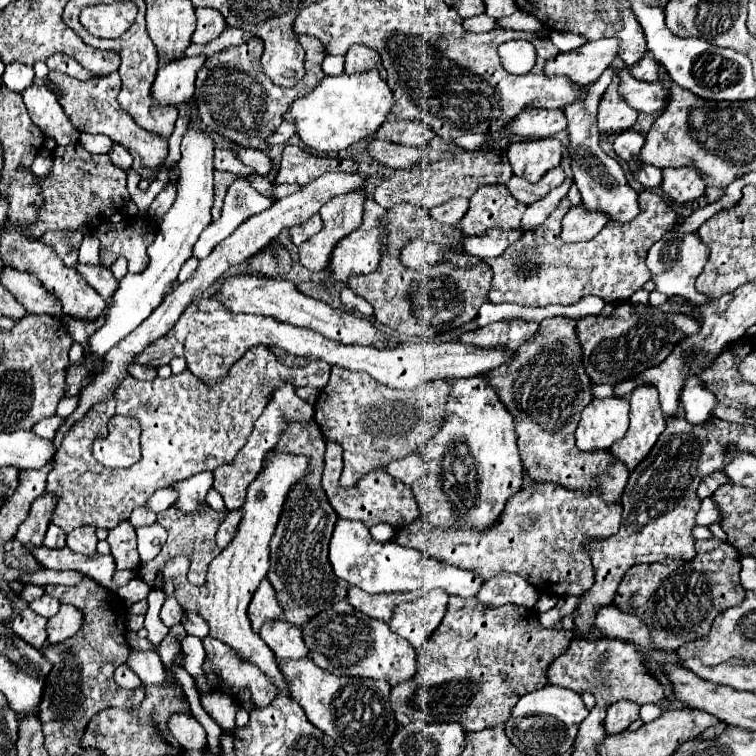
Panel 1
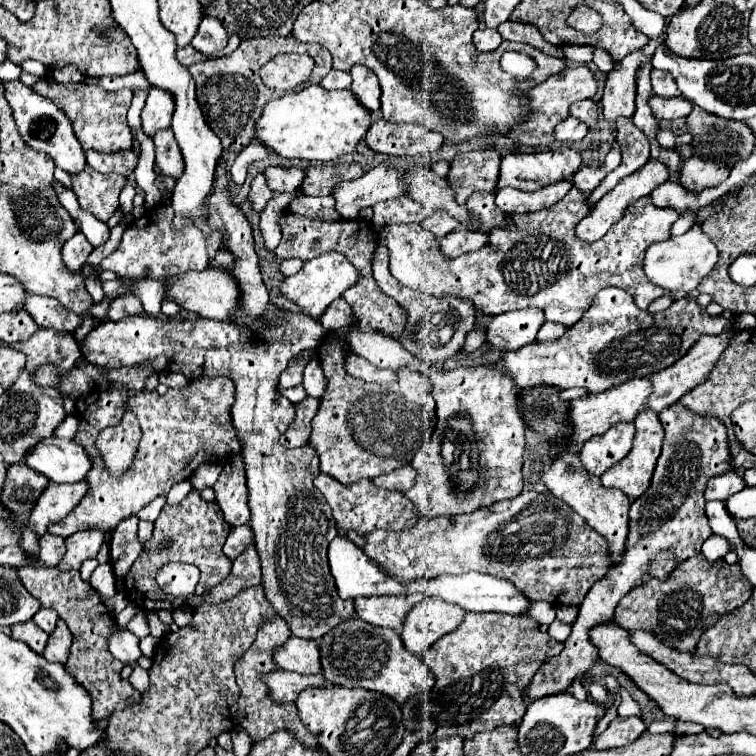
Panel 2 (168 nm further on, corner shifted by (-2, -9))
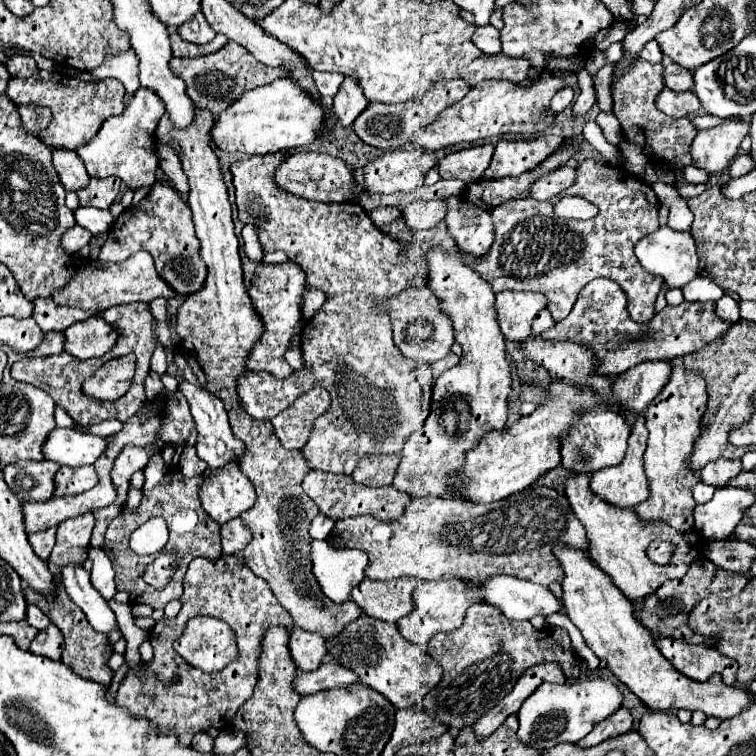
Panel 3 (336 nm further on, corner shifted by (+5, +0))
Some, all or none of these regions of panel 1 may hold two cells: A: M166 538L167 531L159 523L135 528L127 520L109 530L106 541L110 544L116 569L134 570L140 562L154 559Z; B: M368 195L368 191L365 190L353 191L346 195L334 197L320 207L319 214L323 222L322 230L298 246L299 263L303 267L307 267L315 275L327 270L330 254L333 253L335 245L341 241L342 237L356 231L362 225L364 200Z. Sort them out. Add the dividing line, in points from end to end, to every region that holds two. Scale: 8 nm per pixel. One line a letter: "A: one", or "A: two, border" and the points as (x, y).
A: two, border (135, 528), (136, 550), (140, 561)
B: one

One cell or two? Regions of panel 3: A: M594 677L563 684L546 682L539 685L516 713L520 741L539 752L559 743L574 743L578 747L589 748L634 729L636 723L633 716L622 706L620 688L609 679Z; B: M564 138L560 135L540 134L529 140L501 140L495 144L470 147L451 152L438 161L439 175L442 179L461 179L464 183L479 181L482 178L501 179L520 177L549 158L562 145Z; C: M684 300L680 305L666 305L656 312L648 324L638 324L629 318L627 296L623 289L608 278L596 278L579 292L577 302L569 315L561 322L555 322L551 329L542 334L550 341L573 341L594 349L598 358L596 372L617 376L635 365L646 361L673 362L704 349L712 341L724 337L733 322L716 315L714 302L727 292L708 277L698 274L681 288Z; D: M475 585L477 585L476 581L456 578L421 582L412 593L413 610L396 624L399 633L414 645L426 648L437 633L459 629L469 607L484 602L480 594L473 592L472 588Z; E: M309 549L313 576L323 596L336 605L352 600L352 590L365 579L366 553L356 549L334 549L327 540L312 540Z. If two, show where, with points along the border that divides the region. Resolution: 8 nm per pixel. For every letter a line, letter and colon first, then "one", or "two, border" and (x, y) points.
A: two, border (622, 706), (603, 718), (576, 744)
B: two, border (494, 145), (493, 154), (488, 166), (483, 171), (483, 177)
C: two, border (685, 300), (692, 302), (710, 300), (713, 302)
D: one
E: one

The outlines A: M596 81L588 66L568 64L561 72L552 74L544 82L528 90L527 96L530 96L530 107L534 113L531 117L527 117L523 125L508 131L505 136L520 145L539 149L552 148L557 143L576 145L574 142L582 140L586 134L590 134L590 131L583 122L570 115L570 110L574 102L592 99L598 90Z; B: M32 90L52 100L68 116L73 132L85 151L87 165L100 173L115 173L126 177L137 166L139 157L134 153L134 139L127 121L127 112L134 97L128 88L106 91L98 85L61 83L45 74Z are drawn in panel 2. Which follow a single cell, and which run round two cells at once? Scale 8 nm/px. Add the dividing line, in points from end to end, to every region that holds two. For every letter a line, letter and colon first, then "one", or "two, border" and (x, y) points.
A: two, border (570, 115), (553, 129), (553, 136), (557, 142)
B: two, border (132, 150), (106, 152), (91, 148), (85, 151)

